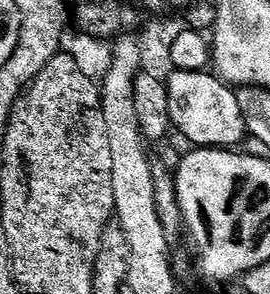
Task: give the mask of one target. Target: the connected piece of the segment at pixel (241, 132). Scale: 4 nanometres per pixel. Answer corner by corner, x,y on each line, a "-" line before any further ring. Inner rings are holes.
173,70
166,79
168,86
167,99
170,106
172,126
181,135
186,137
191,146
197,148
235,148
242,139
247,138
245,119
242,118
242,109
238,106
235,90
219,76
200,70
198,72
182,72

